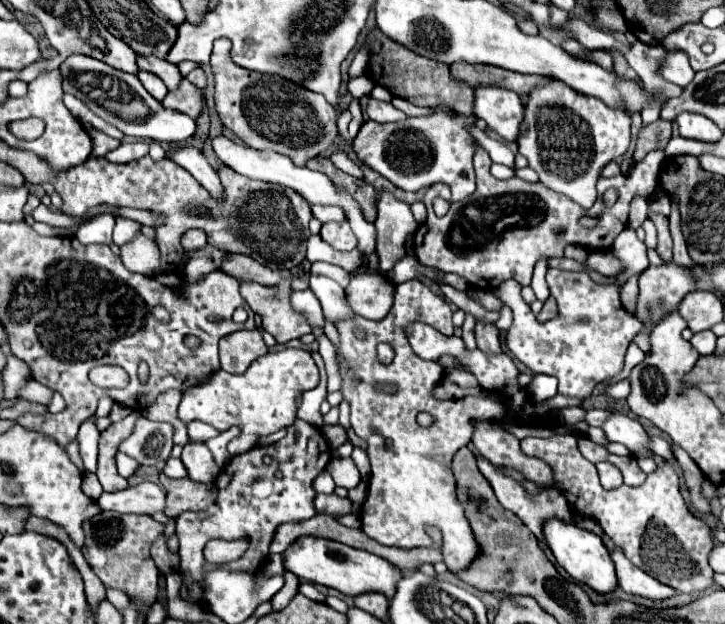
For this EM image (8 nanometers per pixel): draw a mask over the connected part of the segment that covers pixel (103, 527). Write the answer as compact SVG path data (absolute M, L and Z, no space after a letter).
M104 511L102 515L86 521L86 543L82 547L84 559L98 575L98 579L114 589L126 591L146 603L156 601L156 565L150 557L150 545L162 535L164 525L150 515L120 515Z

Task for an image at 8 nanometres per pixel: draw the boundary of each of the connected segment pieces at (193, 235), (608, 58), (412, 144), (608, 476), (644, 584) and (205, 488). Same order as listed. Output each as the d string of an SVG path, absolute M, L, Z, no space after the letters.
M190 229L182 235L182 247L186 251L190 249L200 249L206 245L206 233L204 231L198 231L198 229Z
M586 51L584 55L578 55L578 57L584 61L592 61L606 71L614 71L614 57L608 51Z
M446 105L434 107L432 115L408 117L396 123L372 123L366 121L356 139L354 151L360 161L390 179L404 191L418 191L434 183L446 183L452 193L452 201L466 199L474 193L474 145L476 139L470 127L476 123L474 115L462 115Z
M598 463L596 465L598 475L600 475L600 483L604 489L616 489L622 485L622 473L610 465L610 463Z
M610 549L610 557L616 567L616 579L618 587L622 587L626 593L648 597L648 599L666 599L674 595L672 587L666 587L658 583L654 577L646 575L642 569L634 567L620 549Z
M160 473L160 485L166 489L164 515L178 517L184 511L202 511L214 501L214 485L196 483L192 479L170 479Z

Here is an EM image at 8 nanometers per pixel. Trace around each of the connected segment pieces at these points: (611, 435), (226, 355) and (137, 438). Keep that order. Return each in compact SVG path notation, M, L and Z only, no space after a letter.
M614 411L604 421L602 431L606 441L626 445L634 457L652 457L652 451L646 447L648 435L636 419L630 419L628 415Z
M260 329L236 331L220 339L220 367L228 373L244 373L254 359L266 353Z
M142 415L132 435L120 443L120 453L130 455L140 465L158 465L170 457L172 445L172 427L168 423L154 423Z

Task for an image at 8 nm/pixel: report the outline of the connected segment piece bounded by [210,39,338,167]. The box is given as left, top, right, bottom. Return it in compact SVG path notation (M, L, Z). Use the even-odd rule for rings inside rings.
M216 39L210 67L214 73L214 103L226 129L240 137L252 149L272 149L290 157L296 165L328 153L338 133L336 109L324 95L306 91L278 75L246 71L230 59L230 41Z

